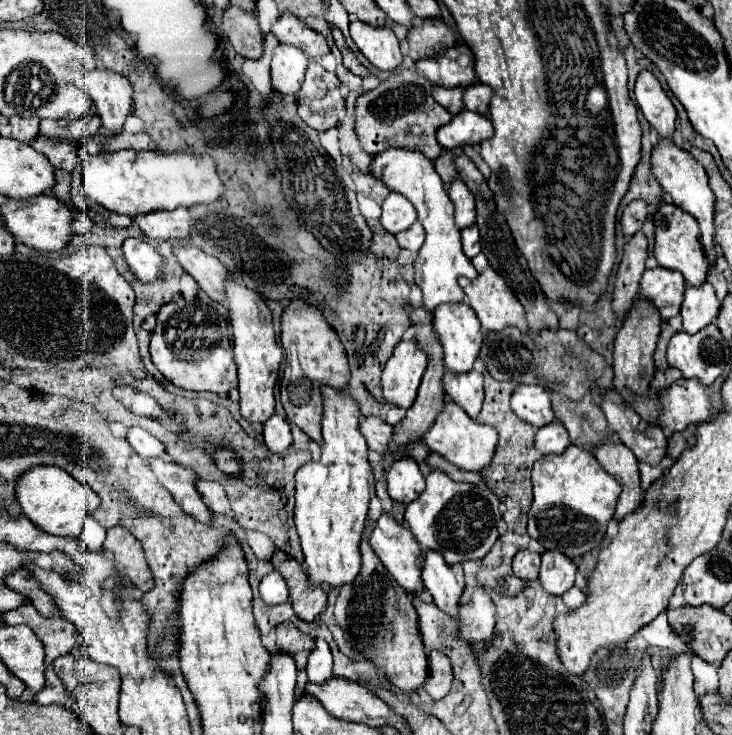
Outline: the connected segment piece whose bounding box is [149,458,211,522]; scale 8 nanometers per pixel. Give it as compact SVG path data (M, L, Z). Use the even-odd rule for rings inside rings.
M151 458L149 466L153 474L157 476L159 484L165 486L173 500L191 516L195 516L201 522L209 522L211 512L203 504L197 488L195 488L195 472L189 468L183 468L173 462L165 462L161 458Z

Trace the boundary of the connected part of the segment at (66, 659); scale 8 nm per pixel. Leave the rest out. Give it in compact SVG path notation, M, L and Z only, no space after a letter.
M59 656L55 662L53 662L53 668L55 668L55 672L57 672L57 676L63 680L63 684L65 684L65 690L71 694L73 690L75 690L75 686L77 686L77 682L79 680L75 680L75 668L73 668L73 664L75 664L75 660L73 660L73 656Z

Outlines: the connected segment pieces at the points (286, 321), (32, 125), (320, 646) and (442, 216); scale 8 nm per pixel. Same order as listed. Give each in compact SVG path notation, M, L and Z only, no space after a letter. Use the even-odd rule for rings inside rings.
M301 298L289 302L281 316L281 344L285 350L285 368L281 376L281 402L285 414L291 422L295 422L309 438L315 442L321 440L321 384L329 384L335 388L345 388L349 380L349 366L345 348L335 334L335 330L325 322L323 314L315 306L307 306Z
M11 116L9 124L11 124L11 136L15 140L21 142L29 142L31 138L35 138L39 134L39 118L31 116L31 118L23 118L23 116Z
M319 638L315 642L315 648L309 656L309 662L307 662L307 676L311 682L323 682L323 680L329 680L333 676L331 672L333 668L333 656L331 656L331 650L327 646L327 642L323 638Z
M385 148L383 152L375 154L371 160L371 174L379 178L391 192L403 194L417 210L417 220L425 228L425 242L419 250L421 256L421 280L417 280L417 286L423 292L423 302L429 312L435 312L439 304L457 304L465 300L465 294L461 286L457 284L459 276L475 280L479 274L473 268L471 260L463 256L459 230L453 224L453 208L451 200L443 188L443 182L439 174L435 172L431 160L427 160L419 150L409 148Z

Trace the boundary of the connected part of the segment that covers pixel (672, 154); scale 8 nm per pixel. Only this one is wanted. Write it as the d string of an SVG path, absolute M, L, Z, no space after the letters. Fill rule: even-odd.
M659 140L659 144L653 148L651 166L653 166L653 174L657 176L661 188L667 194L671 194L673 204L683 208L697 220L697 224L701 228L701 244L703 244L707 256L711 256L711 252L715 248L715 242L713 242L715 240L715 196L707 184L707 174L705 174L703 166L689 152L677 148L673 144L673 140Z

